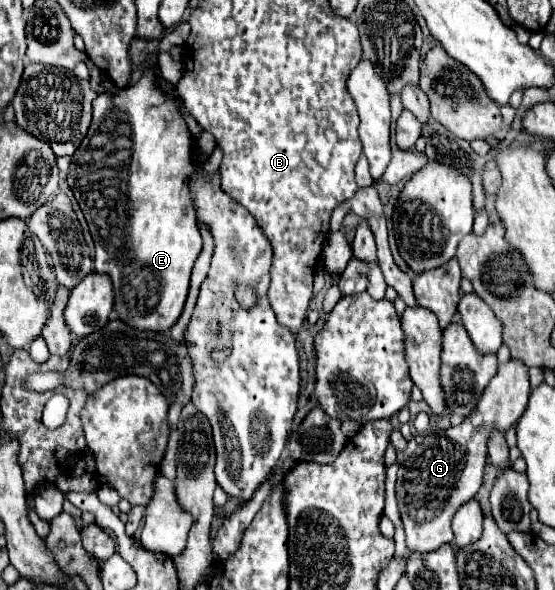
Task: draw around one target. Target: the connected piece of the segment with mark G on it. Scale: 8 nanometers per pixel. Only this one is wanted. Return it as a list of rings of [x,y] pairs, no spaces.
[[[509,360],[499,366],[499,372],[487,384],[477,408],[463,424],[431,432],[423,438],[417,450],[399,466],[397,472],[397,504],[405,528],[407,548],[417,554],[433,552],[453,540],[451,518],[461,504],[471,500],[483,480],[487,458],[487,438],[491,430],[509,430],[525,412],[529,400],[529,370],[523,360]]]

